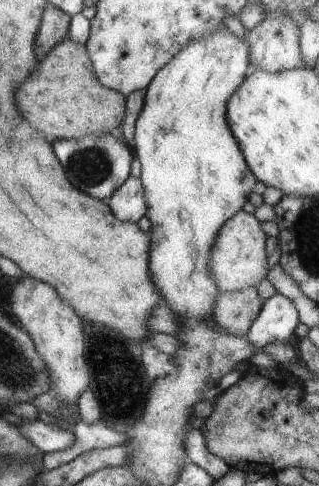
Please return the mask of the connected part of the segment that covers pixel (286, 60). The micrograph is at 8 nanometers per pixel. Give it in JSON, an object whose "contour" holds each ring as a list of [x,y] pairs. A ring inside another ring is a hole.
{"contour":[[[289,17],[267,18],[247,34],[252,70],[284,72],[303,68],[300,27]]]}

